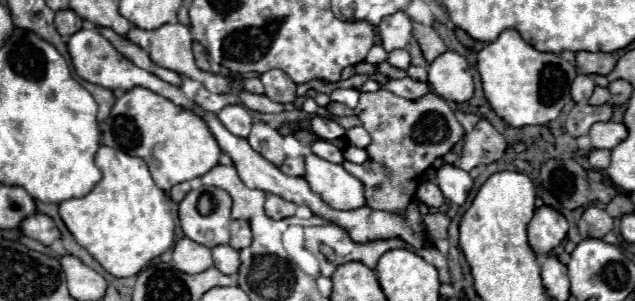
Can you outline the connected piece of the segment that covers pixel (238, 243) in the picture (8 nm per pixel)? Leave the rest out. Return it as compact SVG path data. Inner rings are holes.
M232 221L230 223L230 245L234 249L244 249L252 243L252 231L248 221Z

